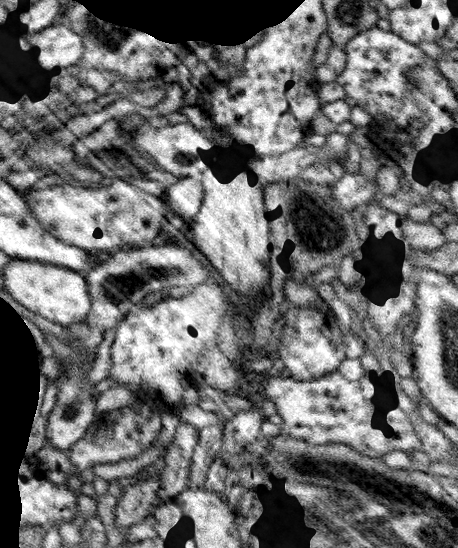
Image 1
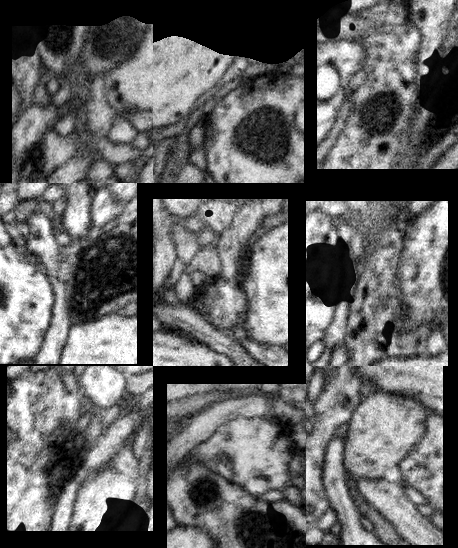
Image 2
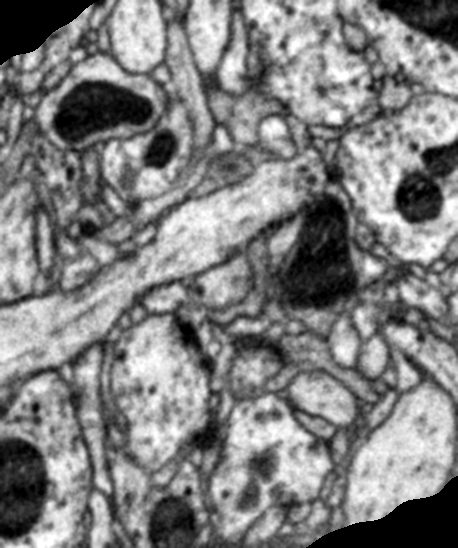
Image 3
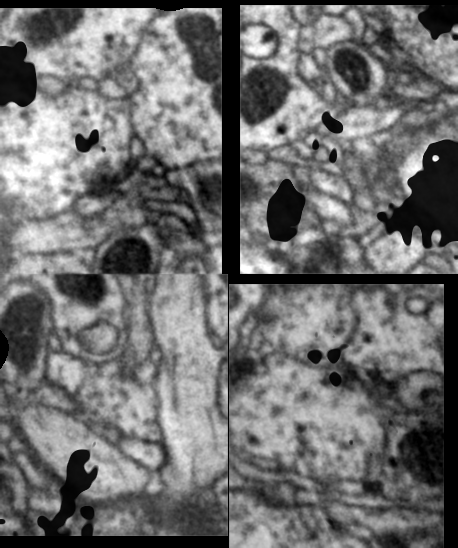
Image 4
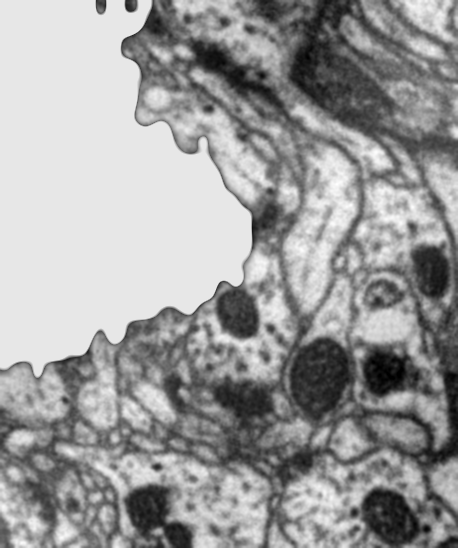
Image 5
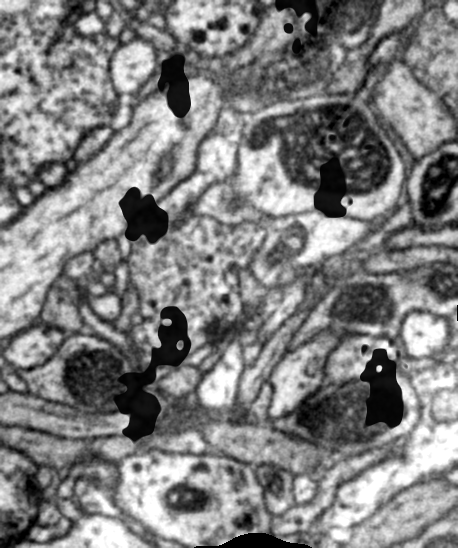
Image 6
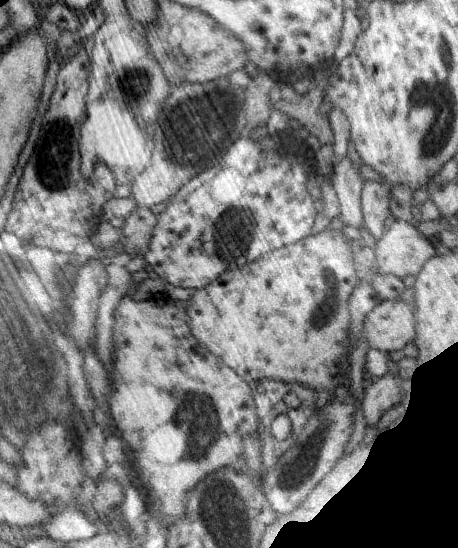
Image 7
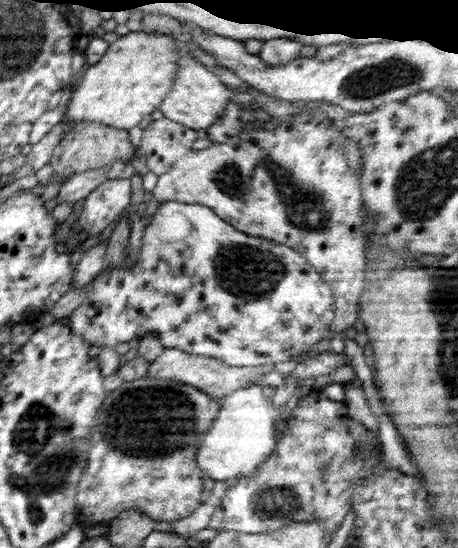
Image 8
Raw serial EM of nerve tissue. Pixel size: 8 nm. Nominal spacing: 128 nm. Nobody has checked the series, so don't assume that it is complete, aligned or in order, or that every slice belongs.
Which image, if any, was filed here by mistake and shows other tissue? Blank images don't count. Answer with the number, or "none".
6

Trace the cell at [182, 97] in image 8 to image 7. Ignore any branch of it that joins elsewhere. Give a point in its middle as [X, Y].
[388, 328]

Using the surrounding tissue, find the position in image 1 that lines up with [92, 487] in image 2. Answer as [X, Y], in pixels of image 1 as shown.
[74, 203]

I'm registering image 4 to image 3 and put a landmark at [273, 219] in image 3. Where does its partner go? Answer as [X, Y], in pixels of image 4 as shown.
[192, 238]

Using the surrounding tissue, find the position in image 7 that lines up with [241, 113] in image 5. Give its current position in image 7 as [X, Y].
[102, 375]

